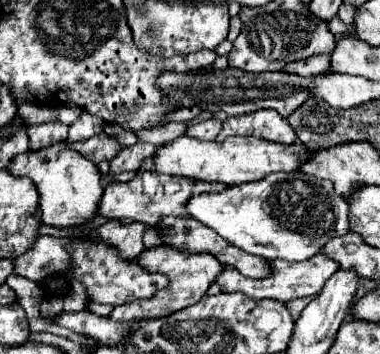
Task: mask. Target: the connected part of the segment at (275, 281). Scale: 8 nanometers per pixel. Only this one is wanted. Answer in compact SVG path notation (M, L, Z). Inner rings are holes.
M317 253L317 255L313 255L313 257L309 257L307 261L301 261L301 263L279 261L279 259L273 259L273 261L267 261L267 263L269 263L271 273L267 277L263 277L263 279L243 277L237 269L227 265L227 267L223 267L223 271L219 273L215 283L221 287L221 291L227 291L227 293L241 291L251 299L275 299L275 301L287 303L291 299L299 299L299 297L319 293L323 289L323 285L329 281L329 277L339 269L339 265L333 259L329 259L327 255L323 255L323 253Z

